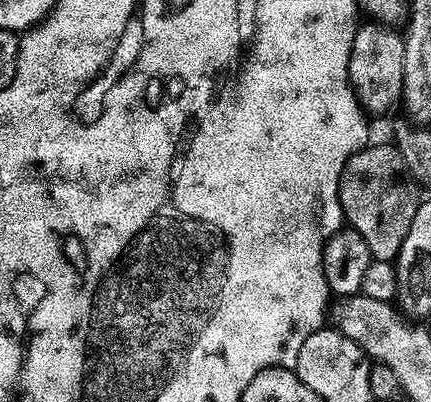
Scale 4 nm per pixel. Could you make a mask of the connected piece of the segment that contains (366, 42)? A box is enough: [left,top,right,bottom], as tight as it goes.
[348,22,406,117]

